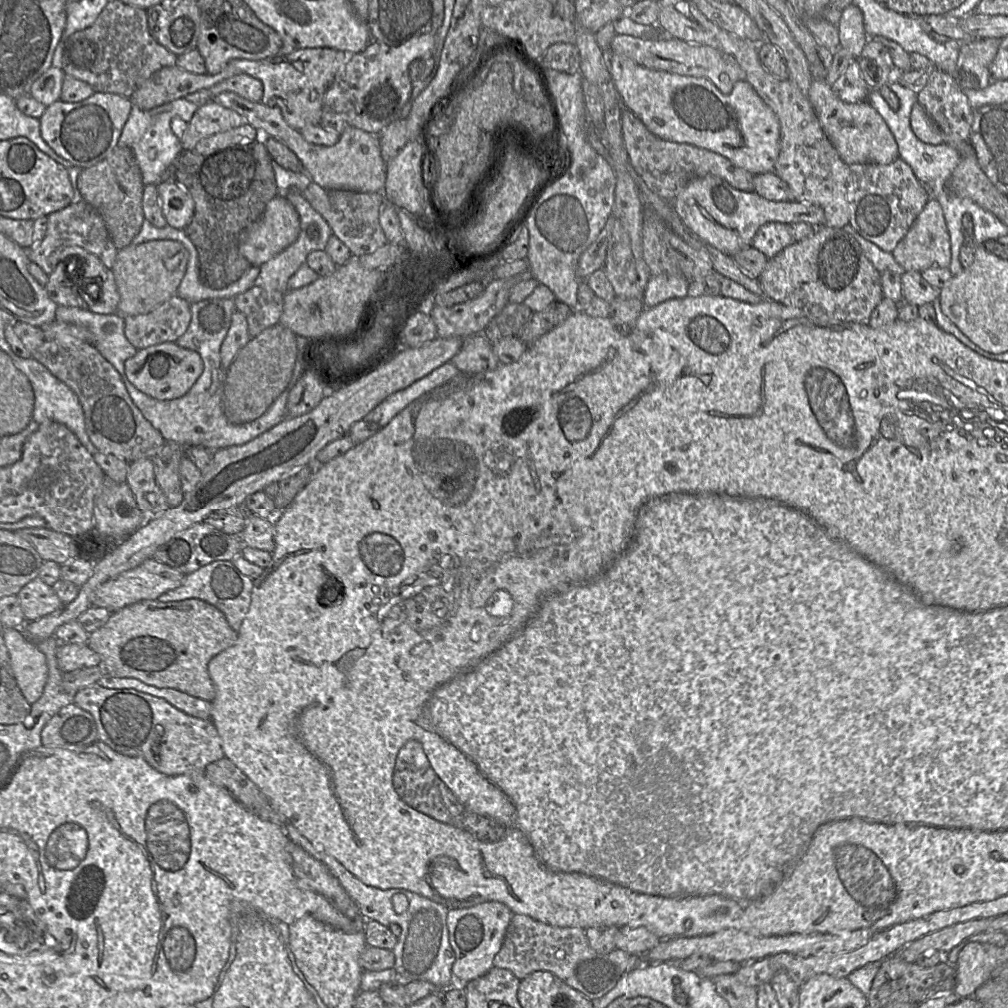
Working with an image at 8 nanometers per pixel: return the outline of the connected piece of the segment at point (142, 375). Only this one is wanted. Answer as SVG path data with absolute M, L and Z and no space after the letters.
M165 342L139 349L125 361L124 369L128 381L142 393L157 400L173 400L189 391L203 373L204 363L197 352L182 348L175 342Z

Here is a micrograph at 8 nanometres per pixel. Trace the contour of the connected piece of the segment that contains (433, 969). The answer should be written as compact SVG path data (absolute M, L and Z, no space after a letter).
M290 823L282 827L289 839L308 854L322 862L335 876L347 894L355 902L365 920L374 920L388 927L396 924L401 928L392 949L395 963L393 969L403 985L411 981L428 981L438 987L439 992L453 986L452 966L455 955L449 942L447 928L448 908L424 896L405 889L380 889L364 884L333 857L315 847Z

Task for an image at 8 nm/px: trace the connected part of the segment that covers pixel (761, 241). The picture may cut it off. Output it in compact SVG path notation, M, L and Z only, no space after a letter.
M770 222L757 230L752 246L771 259L794 242L795 240L788 231L788 224Z

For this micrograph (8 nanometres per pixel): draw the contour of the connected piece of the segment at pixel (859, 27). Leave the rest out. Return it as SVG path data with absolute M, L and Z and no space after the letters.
M853 3L847 6L837 24L840 46L857 59L870 40L866 33L862 11Z

